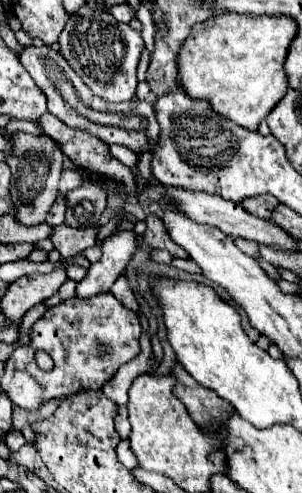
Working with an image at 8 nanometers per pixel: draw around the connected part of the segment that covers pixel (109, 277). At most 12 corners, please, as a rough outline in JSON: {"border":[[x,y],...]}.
{"border":[[132,231],[102,241],[102,259],[76,287],[78,299],[108,293],[136,249]]}

